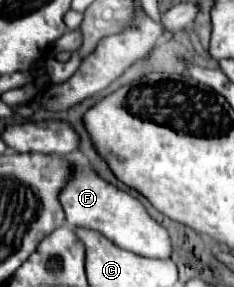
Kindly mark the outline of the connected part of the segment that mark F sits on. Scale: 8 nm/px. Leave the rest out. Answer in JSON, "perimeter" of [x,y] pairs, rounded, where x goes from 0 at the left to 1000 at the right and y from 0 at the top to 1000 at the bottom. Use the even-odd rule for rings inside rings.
{"perimeter":[[[342,575],[342,596],[325,596],[325,624],[308,624],[308,638],[291,638],[291,652],[274,659],[282,666],[256,686],[256,707],[274,707],[291,784],[427,805],[487,854],[607,895],[650,895],[650,902],[735,895],[735,840],[718,805],[624,742],[624,728],[581,686],[453,638],[376,575]]]}

